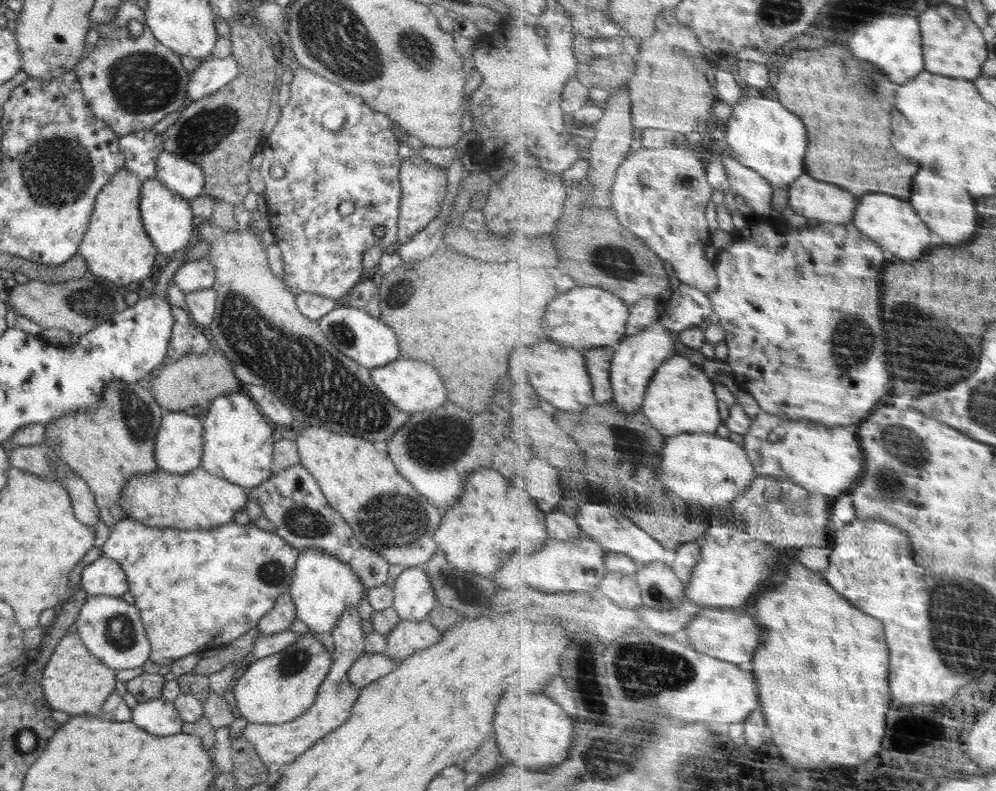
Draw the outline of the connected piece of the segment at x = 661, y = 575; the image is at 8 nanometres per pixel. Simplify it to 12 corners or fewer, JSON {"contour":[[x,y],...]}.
{"contour":[[664,562],[640,567],[636,579],[646,606],[672,610],[687,586]]}

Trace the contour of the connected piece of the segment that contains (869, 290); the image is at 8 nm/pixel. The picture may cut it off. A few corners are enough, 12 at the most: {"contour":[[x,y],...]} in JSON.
{"contour":[[747,224],[708,293],[763,411],[863,423],[890,392],[886,250]]}

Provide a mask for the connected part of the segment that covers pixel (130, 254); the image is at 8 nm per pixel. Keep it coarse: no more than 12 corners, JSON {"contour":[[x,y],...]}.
{"contour":[[125,168],[96,195],[77,250],[126,291],[158,253]]}

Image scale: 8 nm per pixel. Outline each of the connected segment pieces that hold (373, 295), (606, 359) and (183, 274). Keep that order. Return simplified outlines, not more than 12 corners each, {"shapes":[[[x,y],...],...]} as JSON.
{"shapes":[[[360,280],[336,300],[340,307],[354,307],[380,316],[378,283]],[[617,346],[585,353],[599,404],[614,400],[613,360]],[[204,257],[173,276],[184,293],[212,289],[215,270]]]}

